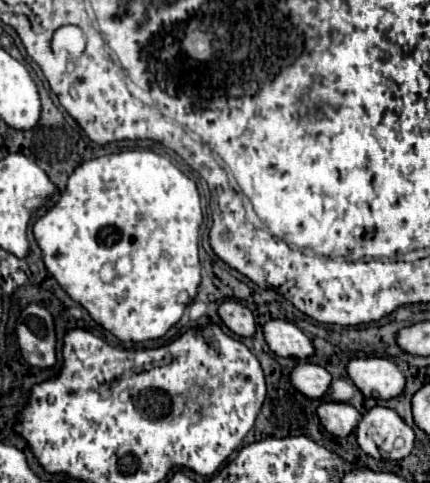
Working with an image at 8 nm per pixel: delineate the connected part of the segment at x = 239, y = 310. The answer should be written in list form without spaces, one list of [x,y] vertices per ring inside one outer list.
[[[226,301],[218,309],[222,321],[226,323],[228,329],[232,329],[240,337],[252,337],[256,333],[256,319],[252,311],[236,301]]]

